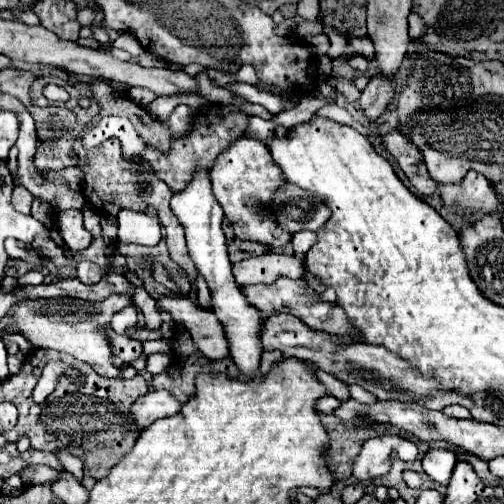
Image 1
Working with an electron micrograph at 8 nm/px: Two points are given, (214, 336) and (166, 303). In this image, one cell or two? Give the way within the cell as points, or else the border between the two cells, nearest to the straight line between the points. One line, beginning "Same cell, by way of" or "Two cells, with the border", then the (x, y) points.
Same cell, by way of (215, 335)

